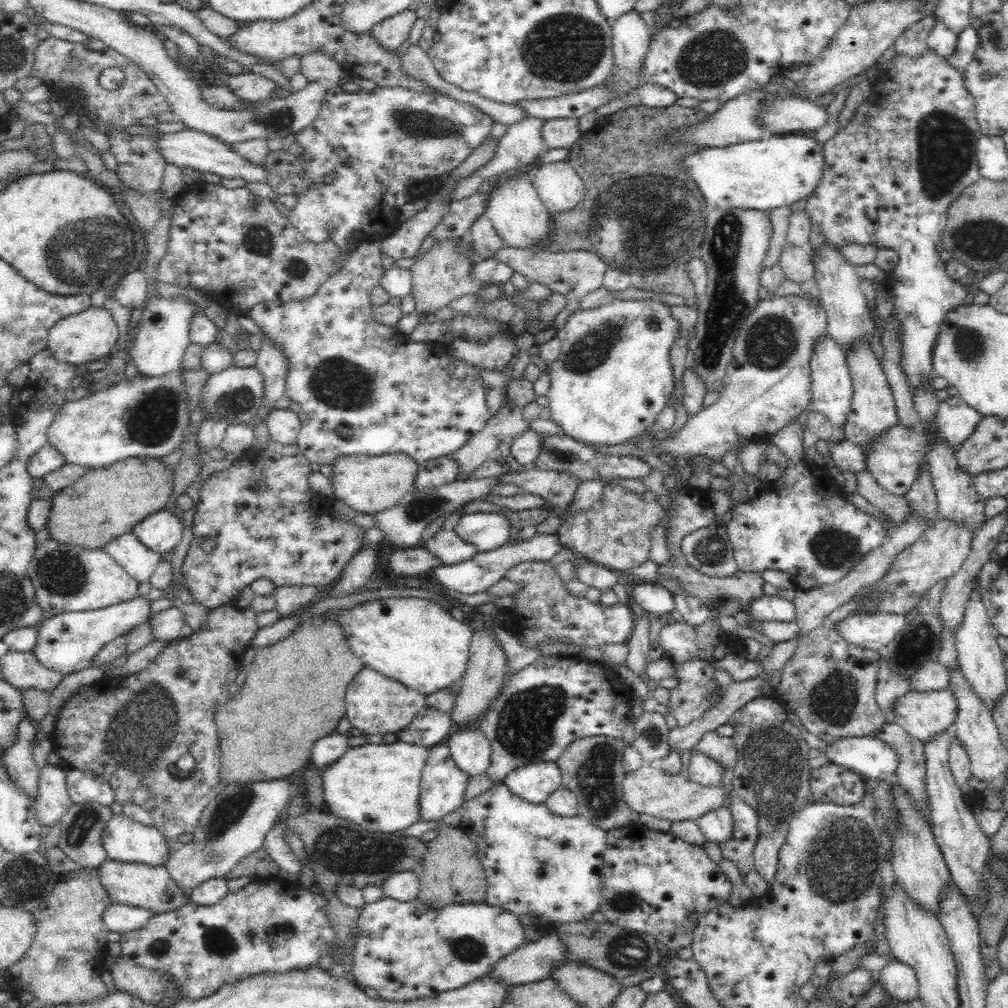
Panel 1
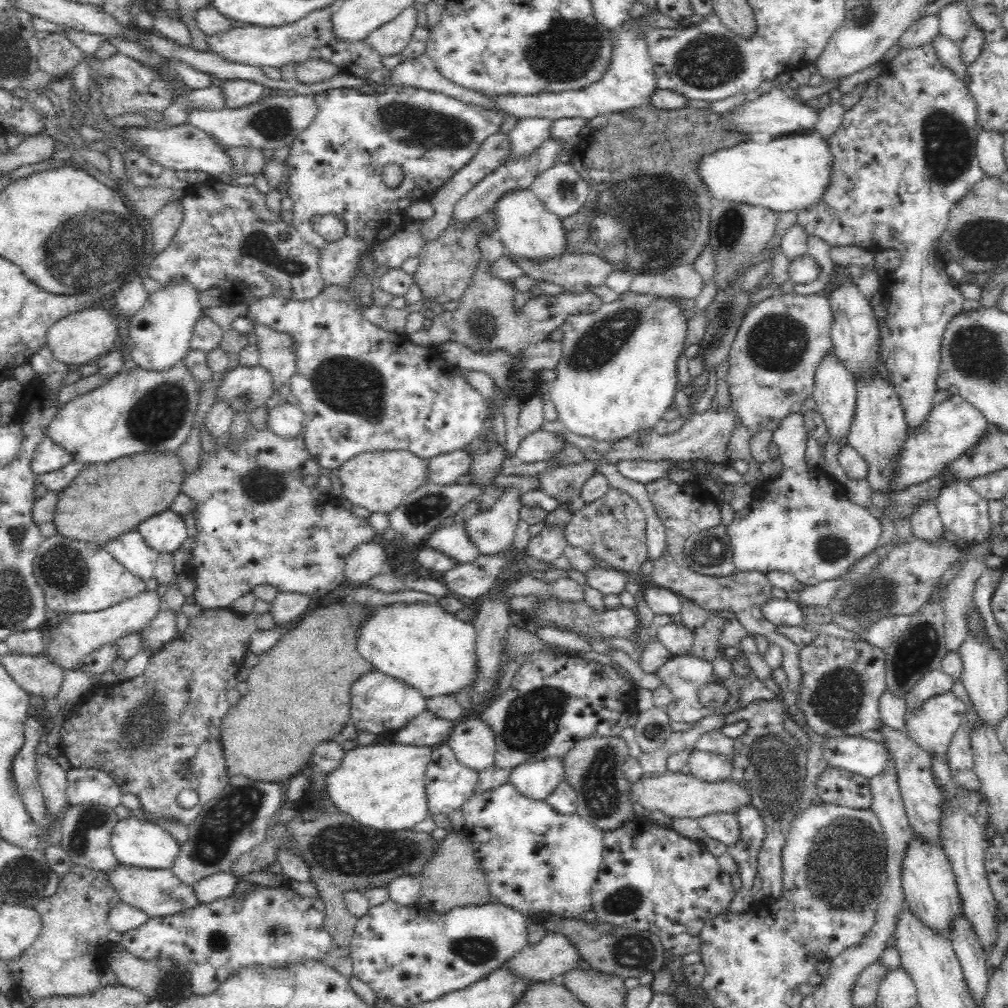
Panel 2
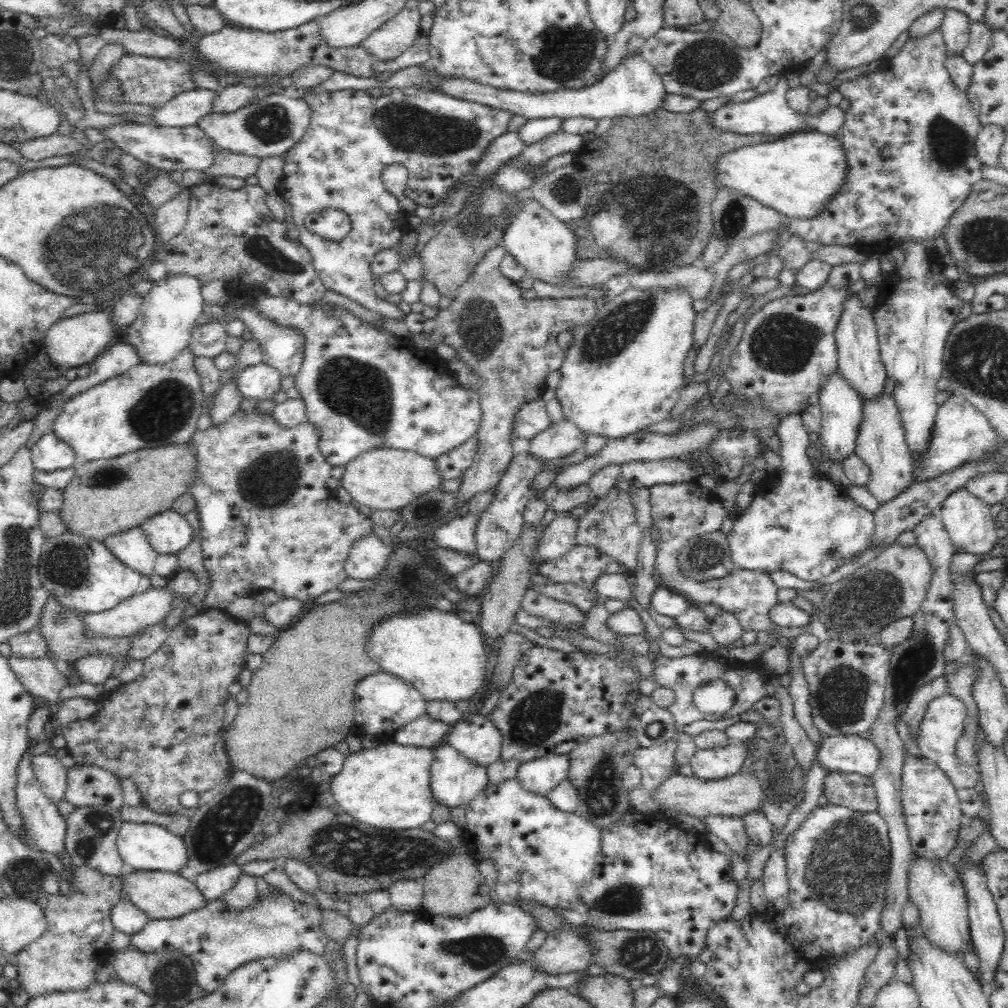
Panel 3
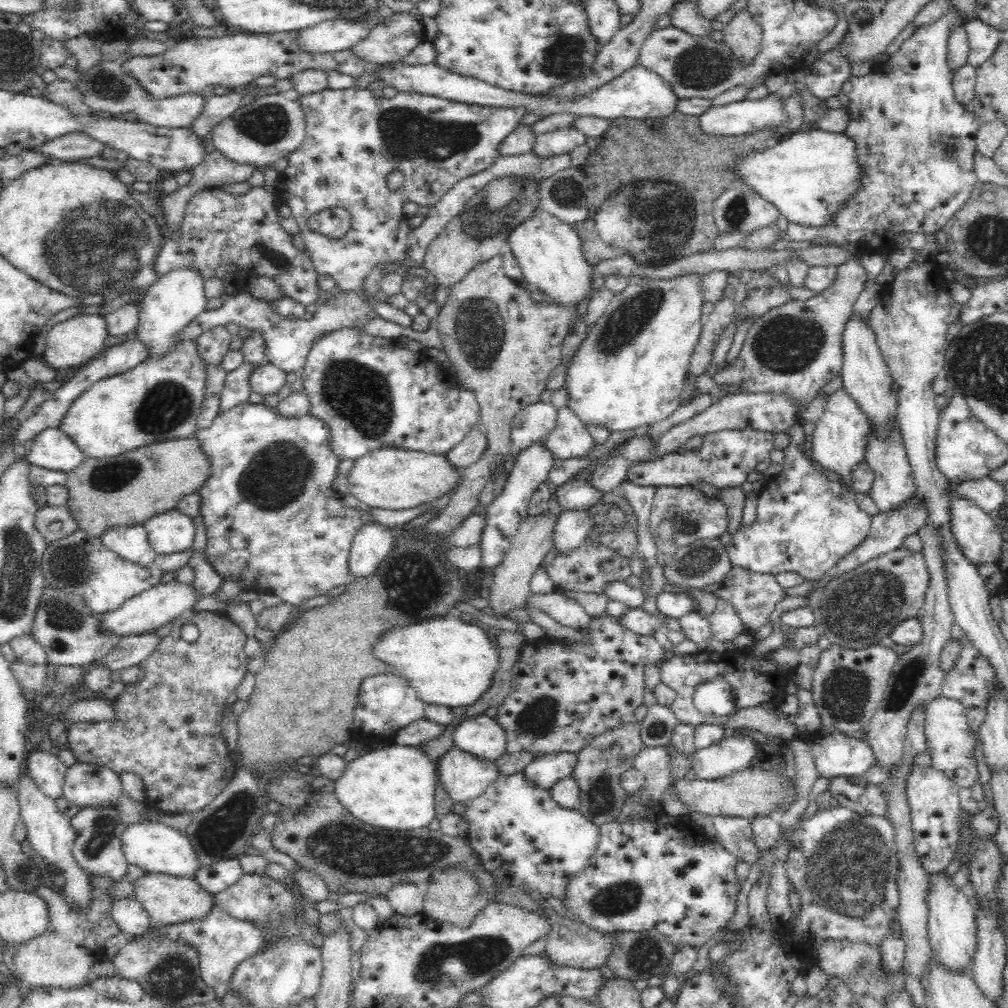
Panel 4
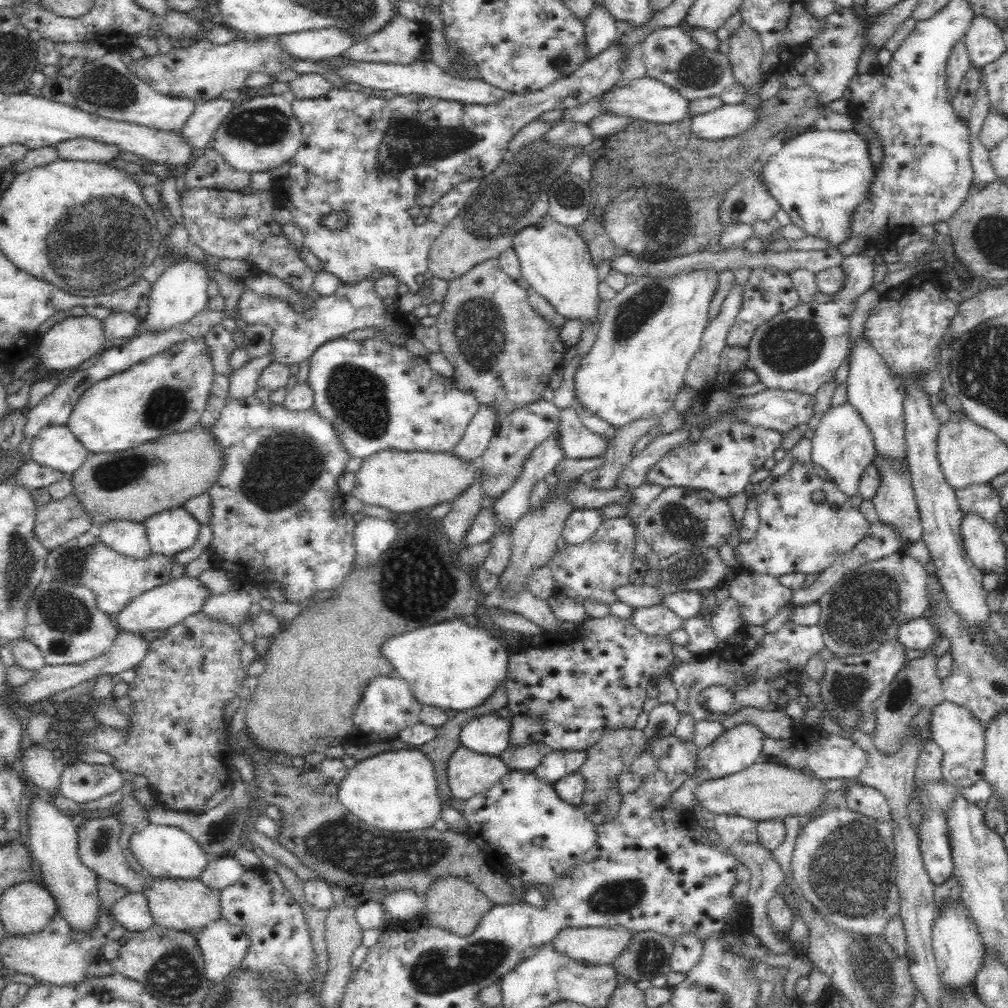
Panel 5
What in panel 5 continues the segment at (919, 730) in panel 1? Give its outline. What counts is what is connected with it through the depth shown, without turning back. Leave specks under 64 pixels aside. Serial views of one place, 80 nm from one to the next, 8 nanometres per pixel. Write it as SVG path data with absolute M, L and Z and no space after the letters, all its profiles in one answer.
M942 700L940 704L930 707L929 728L931 741L934 742L944 754L940 762L942 778L959 789L973 786L983 778L984 759L984 725L972 718L967 708Z

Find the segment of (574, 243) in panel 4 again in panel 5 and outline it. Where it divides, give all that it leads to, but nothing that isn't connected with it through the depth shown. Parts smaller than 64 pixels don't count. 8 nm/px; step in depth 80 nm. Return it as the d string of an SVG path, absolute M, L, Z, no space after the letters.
M544 214L536 224L528 224L516 232L512 248L521 267L521 277L526 279L539 295L546 298L556 313L566 320L578 318L583 323L598 316L597 268L588 251L588 245L576 229L556 222Z

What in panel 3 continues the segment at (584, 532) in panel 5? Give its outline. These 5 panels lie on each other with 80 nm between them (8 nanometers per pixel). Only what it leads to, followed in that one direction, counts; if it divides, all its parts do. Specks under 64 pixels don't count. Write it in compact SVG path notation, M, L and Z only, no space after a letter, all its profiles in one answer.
M557 513L536 542L536 554L544 561L560 558L576 546L577 520L567 513Z

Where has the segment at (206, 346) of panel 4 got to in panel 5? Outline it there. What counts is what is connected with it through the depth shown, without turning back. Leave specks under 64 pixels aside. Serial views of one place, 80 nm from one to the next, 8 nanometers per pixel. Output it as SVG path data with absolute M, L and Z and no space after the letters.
M218 324L212 326L202 338L206 343L206 347L208 347L210 362L215 372L230 377L233 370L230 368L228 358L230 358L230 352L236 348L232 333L227 331L221 324Z

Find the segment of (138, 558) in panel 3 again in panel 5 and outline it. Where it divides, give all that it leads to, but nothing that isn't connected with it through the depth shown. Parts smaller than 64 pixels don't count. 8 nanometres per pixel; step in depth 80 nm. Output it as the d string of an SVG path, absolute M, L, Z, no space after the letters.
M114 520L102 524L97 533L104 545L121 555L145 559L153 554L143 522Z

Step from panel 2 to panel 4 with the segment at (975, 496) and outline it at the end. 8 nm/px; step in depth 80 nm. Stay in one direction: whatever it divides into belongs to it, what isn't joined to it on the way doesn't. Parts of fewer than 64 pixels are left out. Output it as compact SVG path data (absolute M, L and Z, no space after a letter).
M955 495L950 502L952 535L956 547L970 562L996 562L1002 554L1002 537L996 520L972 500Z

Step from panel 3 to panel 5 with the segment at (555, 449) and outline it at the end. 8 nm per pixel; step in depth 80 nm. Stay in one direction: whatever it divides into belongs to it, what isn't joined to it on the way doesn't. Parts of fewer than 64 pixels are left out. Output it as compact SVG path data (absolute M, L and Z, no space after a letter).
M574 406L561 409L558 428L555 432L558 435L558 445L564 451L564 458L582 459L598 457L600 454L604 454L608 449L608 442L611 442L611 439L602 438L600 435L590 432L579 419Z

